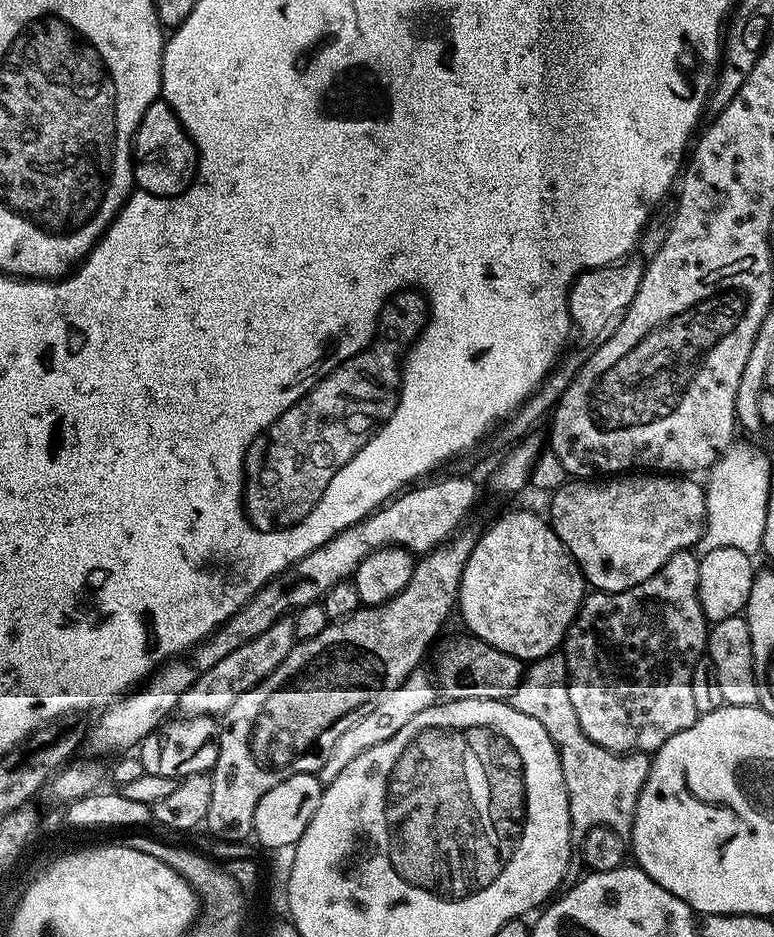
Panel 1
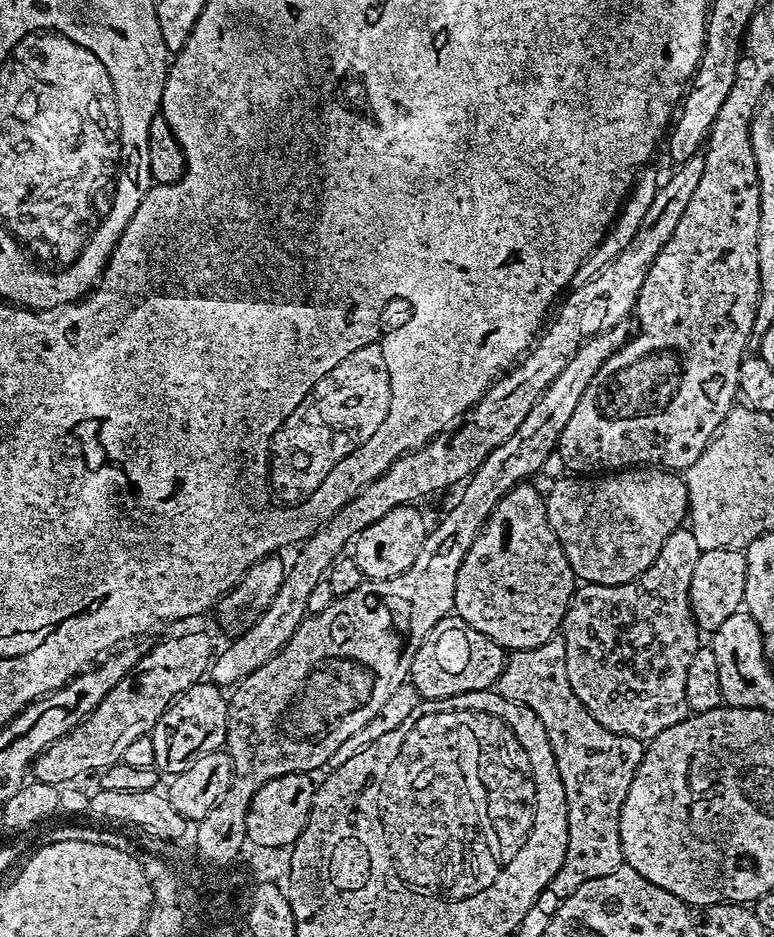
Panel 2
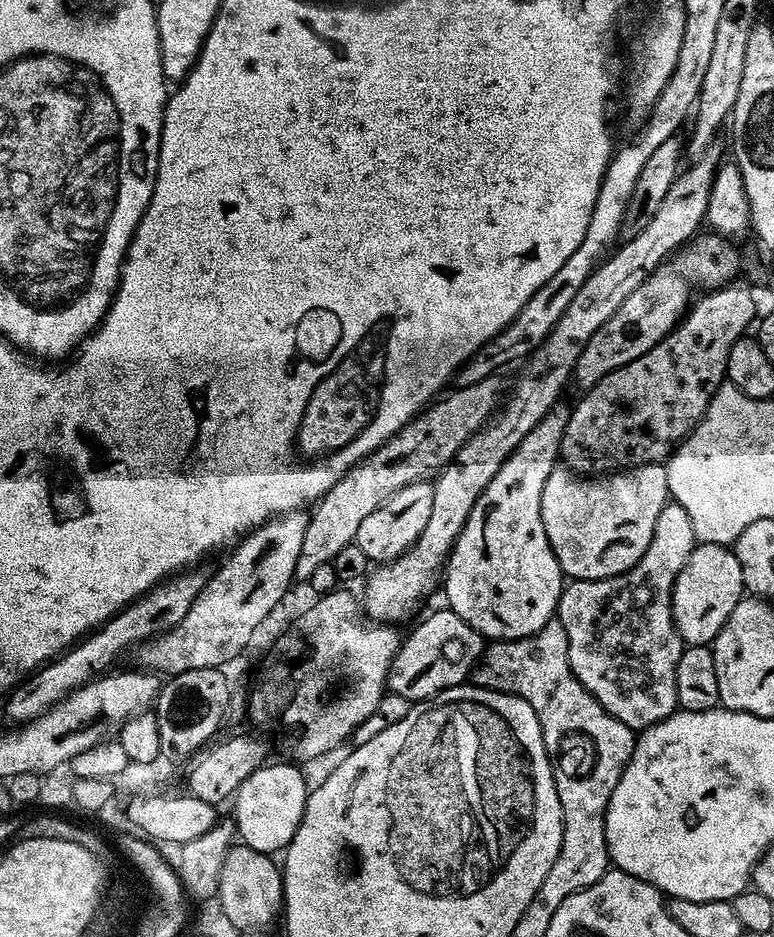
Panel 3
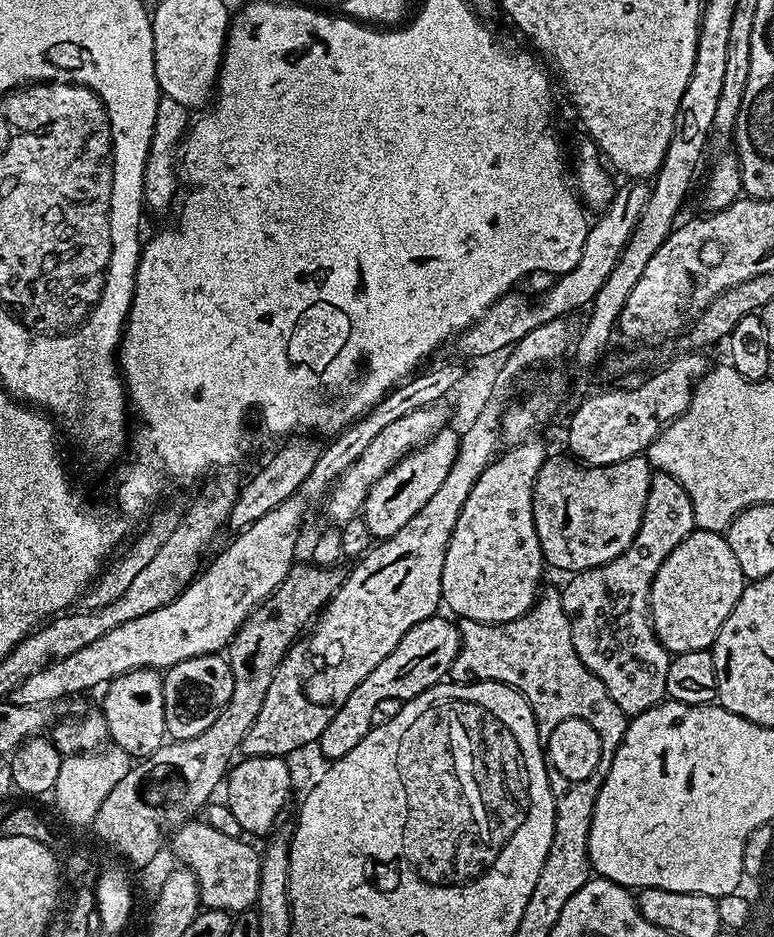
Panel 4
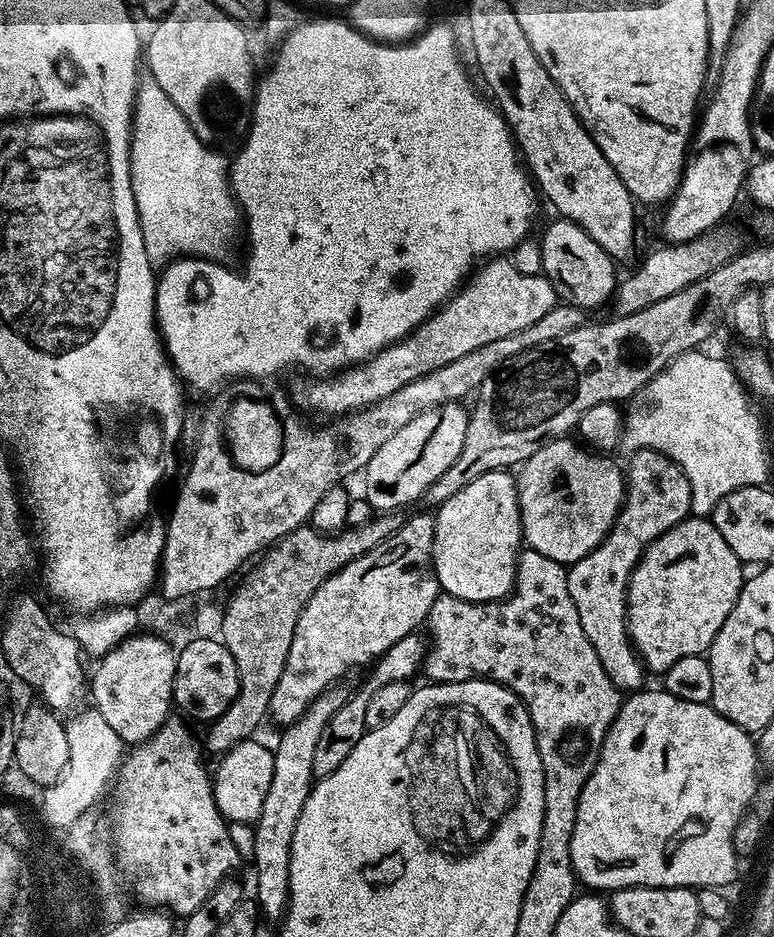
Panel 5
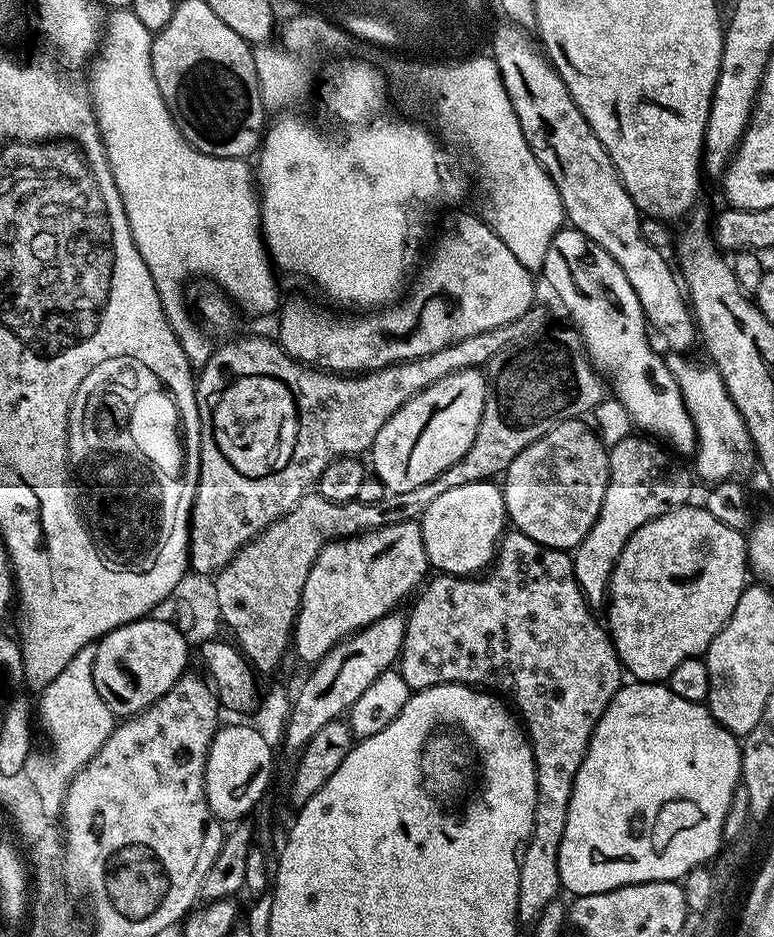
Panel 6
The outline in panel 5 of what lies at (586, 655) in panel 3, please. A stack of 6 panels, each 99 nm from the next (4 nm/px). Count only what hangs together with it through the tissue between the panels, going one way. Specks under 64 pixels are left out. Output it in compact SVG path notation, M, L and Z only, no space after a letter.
M639 448L627 459L624 504L604 541L568 568L568 585L582 630L602 662L602 670L621 693L631 694L645 687L646 669L628 636L628 583L645 550L666 530L689 519L692 491L680 463L658 450Z

